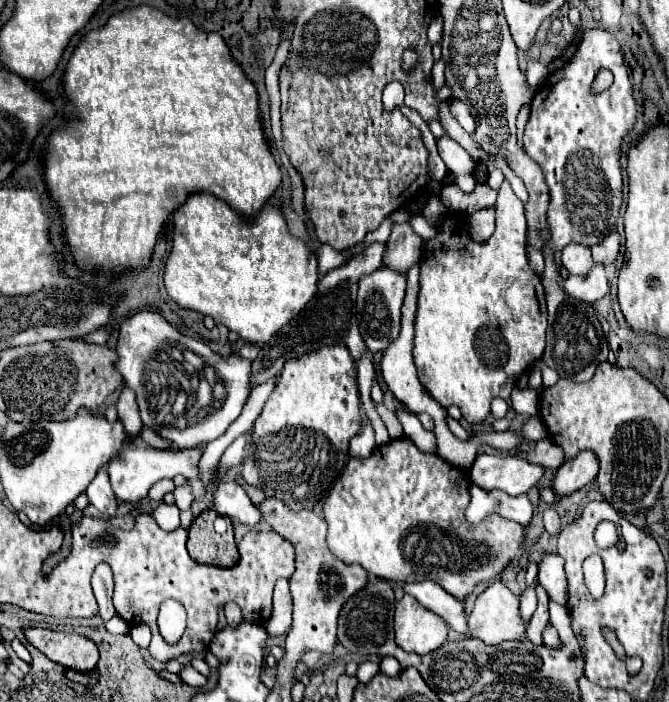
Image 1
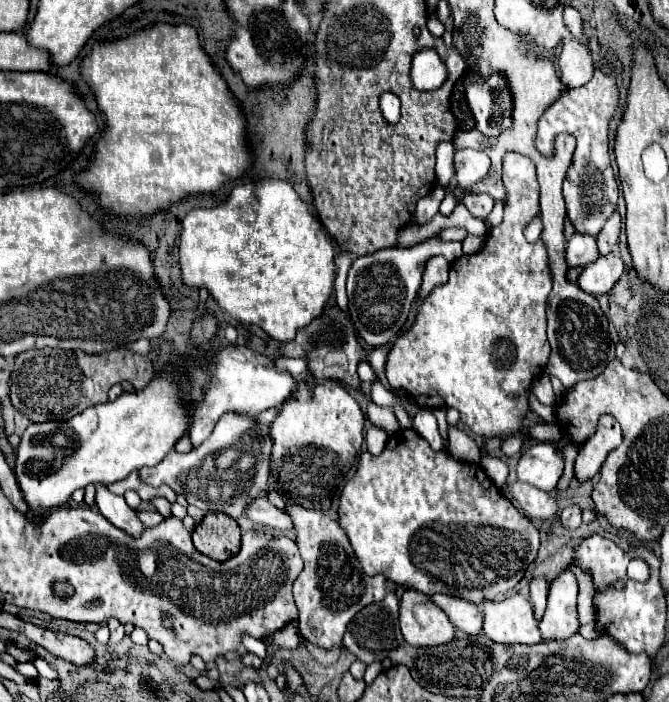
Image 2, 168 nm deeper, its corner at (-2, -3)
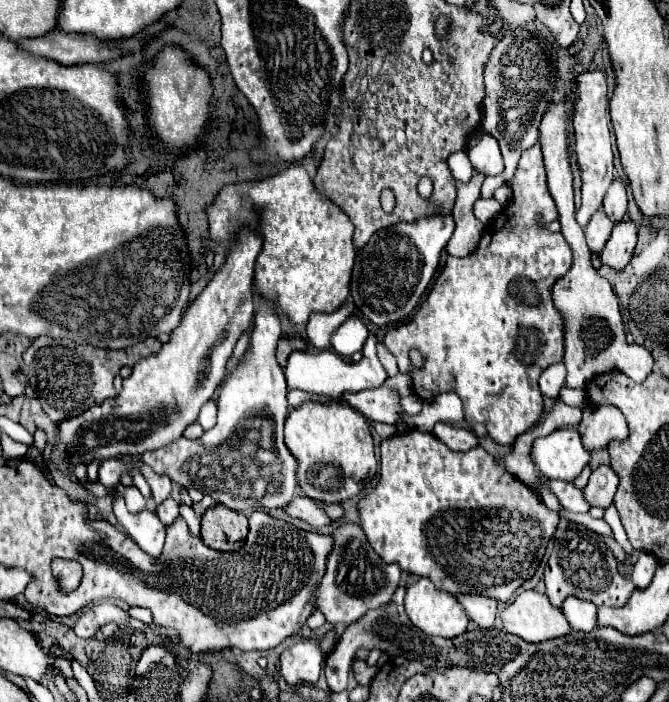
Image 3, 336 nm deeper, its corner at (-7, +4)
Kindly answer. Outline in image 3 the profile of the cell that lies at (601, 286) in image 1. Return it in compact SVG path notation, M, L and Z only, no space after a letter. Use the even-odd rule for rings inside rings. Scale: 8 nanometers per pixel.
M629 218L621 220L619 224L613 226L613 232L601 252L601 262L615 270L625 268L635 252L635 242L637 242L637 224Z

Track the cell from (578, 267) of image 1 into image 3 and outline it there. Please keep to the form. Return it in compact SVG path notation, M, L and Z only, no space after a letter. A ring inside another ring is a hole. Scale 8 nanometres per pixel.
M599 208L593 218L589 220L587 228L585 228L585 238L587 238L587 246L591 252L601 252L605 246L605 240L609 238L613 228L613 222L609 220L609 216L603 212L603 208Z

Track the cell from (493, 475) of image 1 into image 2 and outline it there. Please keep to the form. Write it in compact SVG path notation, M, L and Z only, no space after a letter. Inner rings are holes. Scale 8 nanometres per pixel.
M562 437L556 443L534 443L532 447L528 447L516 467L518 481L530 483L530 487L538 487L546 493L554 491L558 477L564 469L564 461L558 453L558 447L568 443L570 439Z

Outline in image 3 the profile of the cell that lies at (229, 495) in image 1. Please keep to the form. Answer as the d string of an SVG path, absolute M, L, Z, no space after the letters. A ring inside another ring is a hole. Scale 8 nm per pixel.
M297 496L285 510L287 510L289 516L301 518L307 524L311 524L313 528L321 528L321 526L333 524L333 520L327 516L323 506L319 502L315 502L315 500L311 500L311 498L307 498L307 496Z

